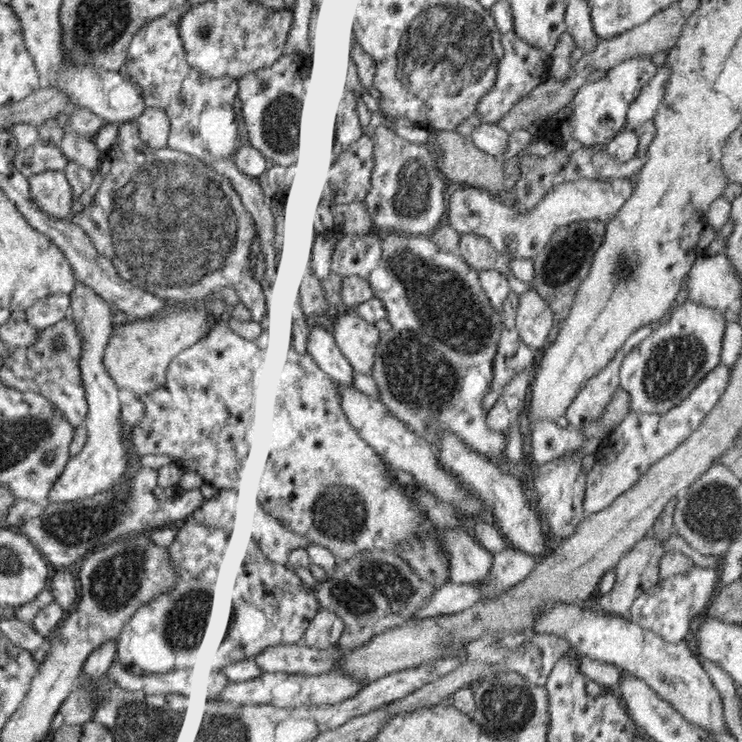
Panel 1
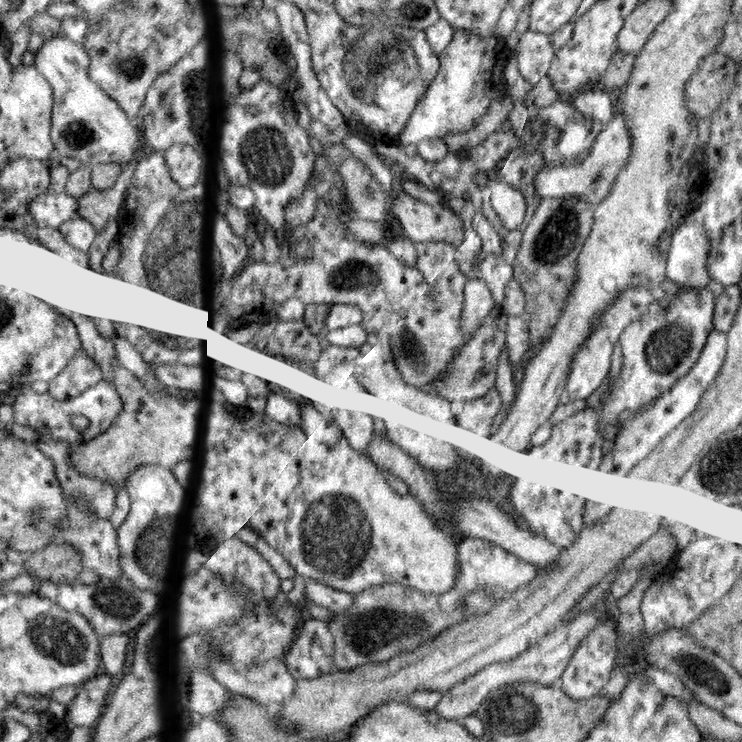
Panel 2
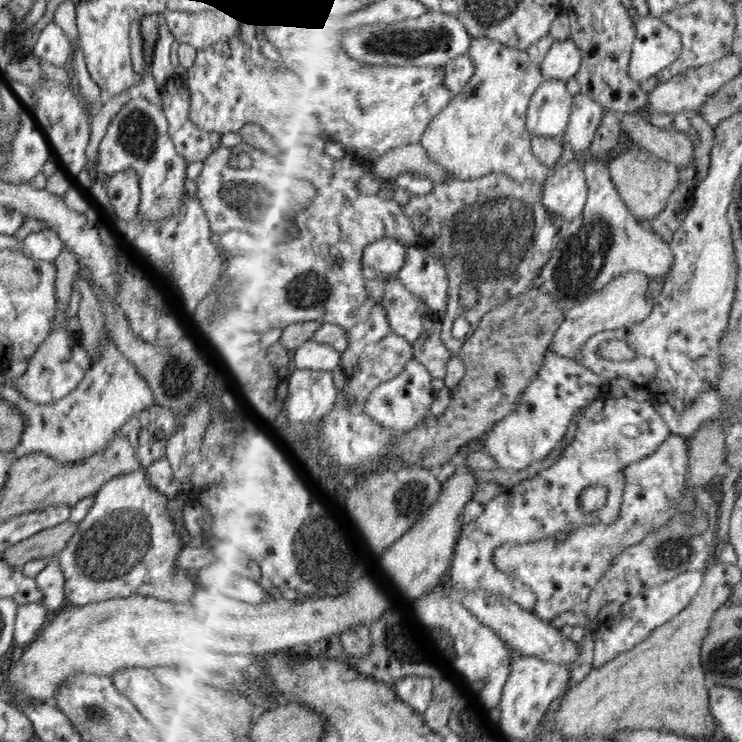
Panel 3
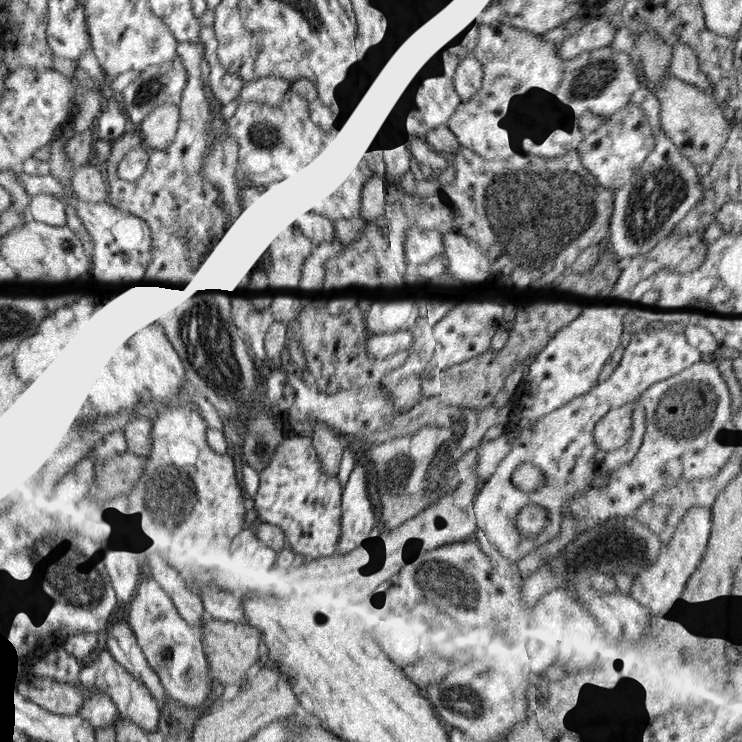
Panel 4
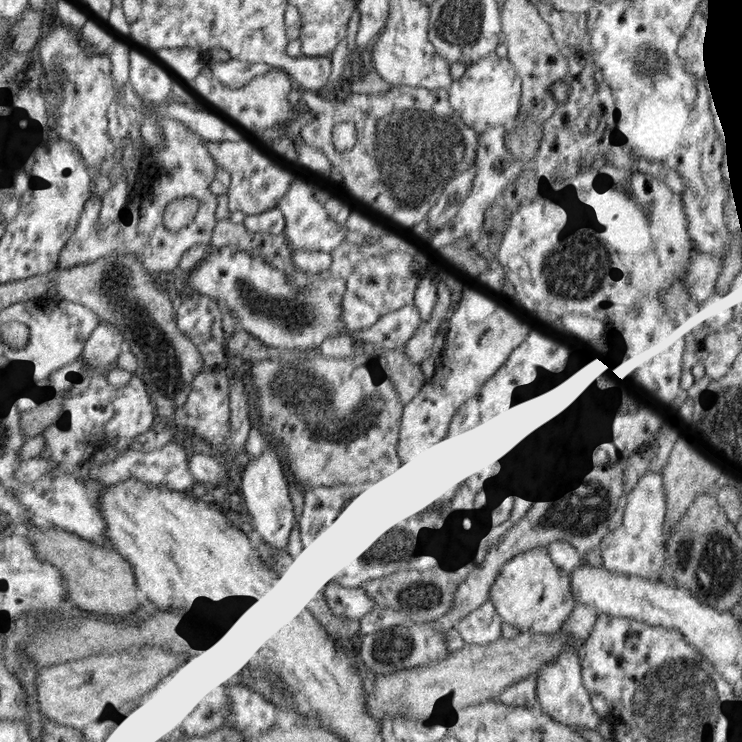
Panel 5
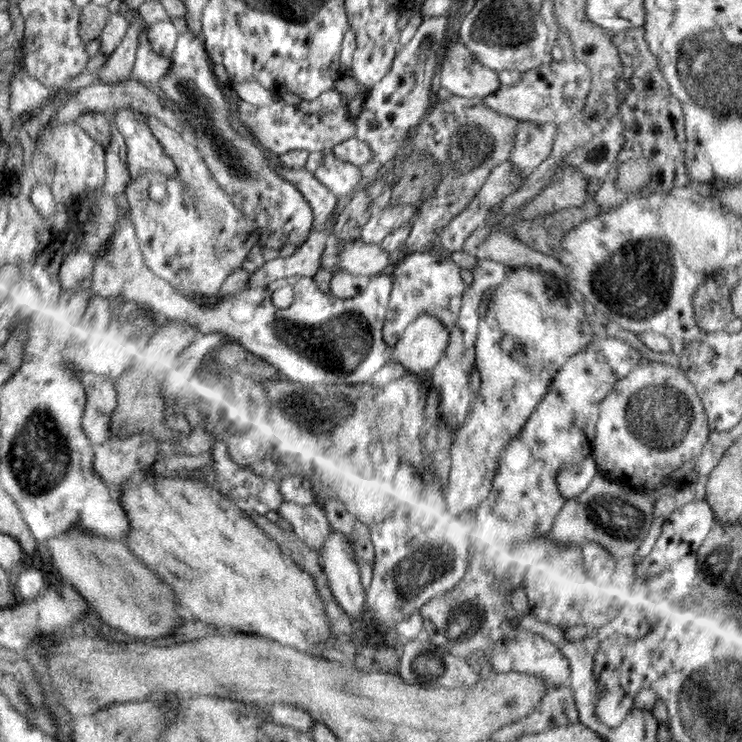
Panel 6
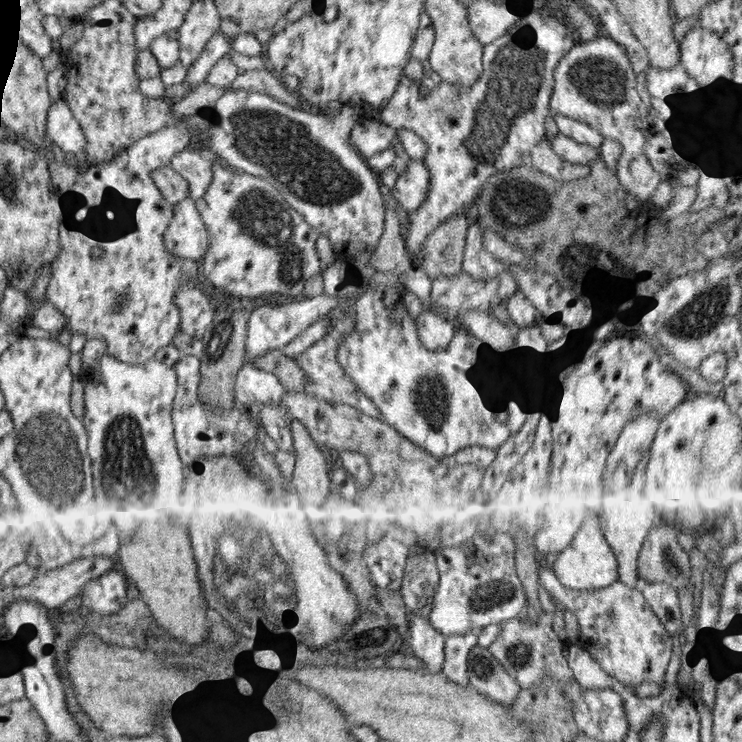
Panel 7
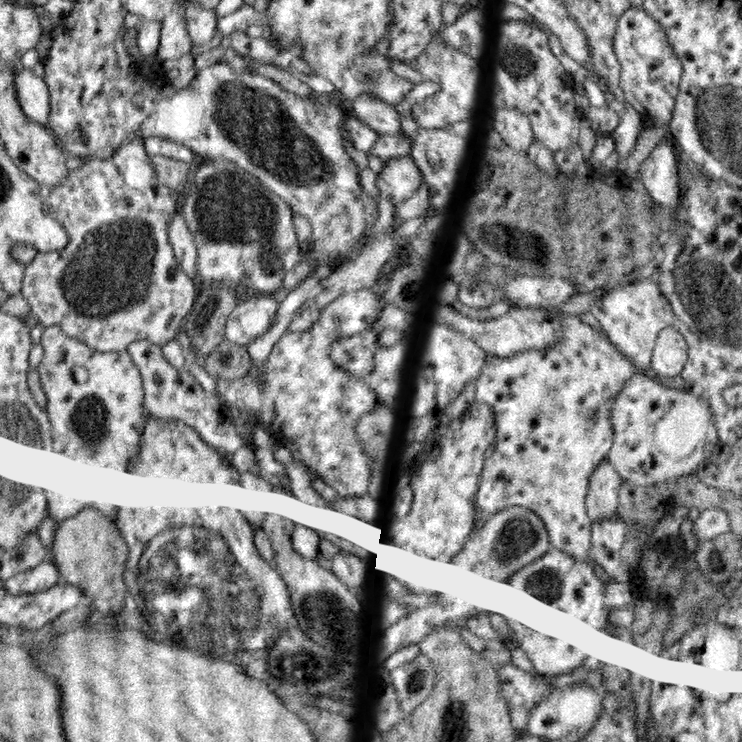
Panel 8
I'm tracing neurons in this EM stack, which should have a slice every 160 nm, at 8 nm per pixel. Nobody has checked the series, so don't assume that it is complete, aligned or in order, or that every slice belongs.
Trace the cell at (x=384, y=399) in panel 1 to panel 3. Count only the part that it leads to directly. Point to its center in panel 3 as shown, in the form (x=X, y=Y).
(x=315, y=270)

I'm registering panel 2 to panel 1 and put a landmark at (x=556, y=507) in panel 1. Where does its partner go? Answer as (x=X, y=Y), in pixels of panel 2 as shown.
(x=559, y=505)

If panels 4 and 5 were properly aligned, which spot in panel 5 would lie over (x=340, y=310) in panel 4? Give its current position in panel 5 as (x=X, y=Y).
(x=252, y=233)

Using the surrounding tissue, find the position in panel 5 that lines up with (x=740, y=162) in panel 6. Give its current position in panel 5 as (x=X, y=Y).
(x=666, y=146)

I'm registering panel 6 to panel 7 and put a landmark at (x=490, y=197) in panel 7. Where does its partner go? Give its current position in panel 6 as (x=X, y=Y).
(x=397, y=169)

